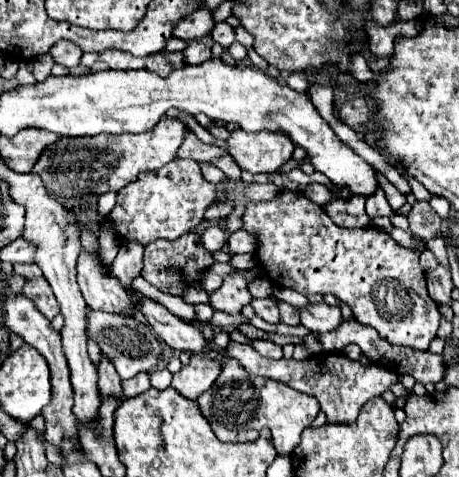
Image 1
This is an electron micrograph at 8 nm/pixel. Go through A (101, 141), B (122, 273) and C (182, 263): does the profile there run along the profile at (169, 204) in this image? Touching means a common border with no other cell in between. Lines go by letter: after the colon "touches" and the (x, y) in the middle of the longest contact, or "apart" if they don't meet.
A: touches (144, 171)
B: touches (134, 241)
C: touches (168, 239)

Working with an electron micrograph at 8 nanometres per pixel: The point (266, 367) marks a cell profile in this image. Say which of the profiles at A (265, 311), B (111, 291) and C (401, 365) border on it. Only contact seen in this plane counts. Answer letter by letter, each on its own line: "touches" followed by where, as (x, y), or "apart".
A: apart
B: apart
C: touches (386, 367)

